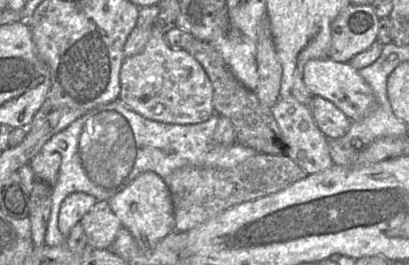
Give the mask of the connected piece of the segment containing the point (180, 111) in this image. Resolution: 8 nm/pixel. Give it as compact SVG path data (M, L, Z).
M160 23L152 27L152 34L143 50L123 60L120 69L120 94L118 100L142 117L167 124L195 124L206 121L214 114L213 87L202 65L186 50L168 45Z

